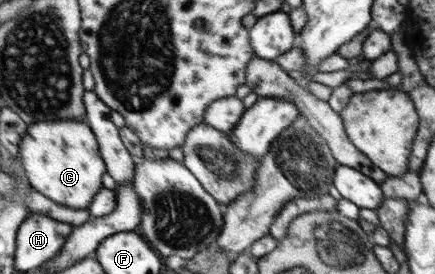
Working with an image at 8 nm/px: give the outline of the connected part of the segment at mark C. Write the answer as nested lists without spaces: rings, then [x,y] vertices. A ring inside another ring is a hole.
[[[57,120],[31,124],[21,140],[19,152],[21,152],[20,163],[29,184],[49,200],[66,208],[88,209],[94,196],[103,188],[101,176],[107,172],[106,164],[99,152],[97,138],[86,121]]]

